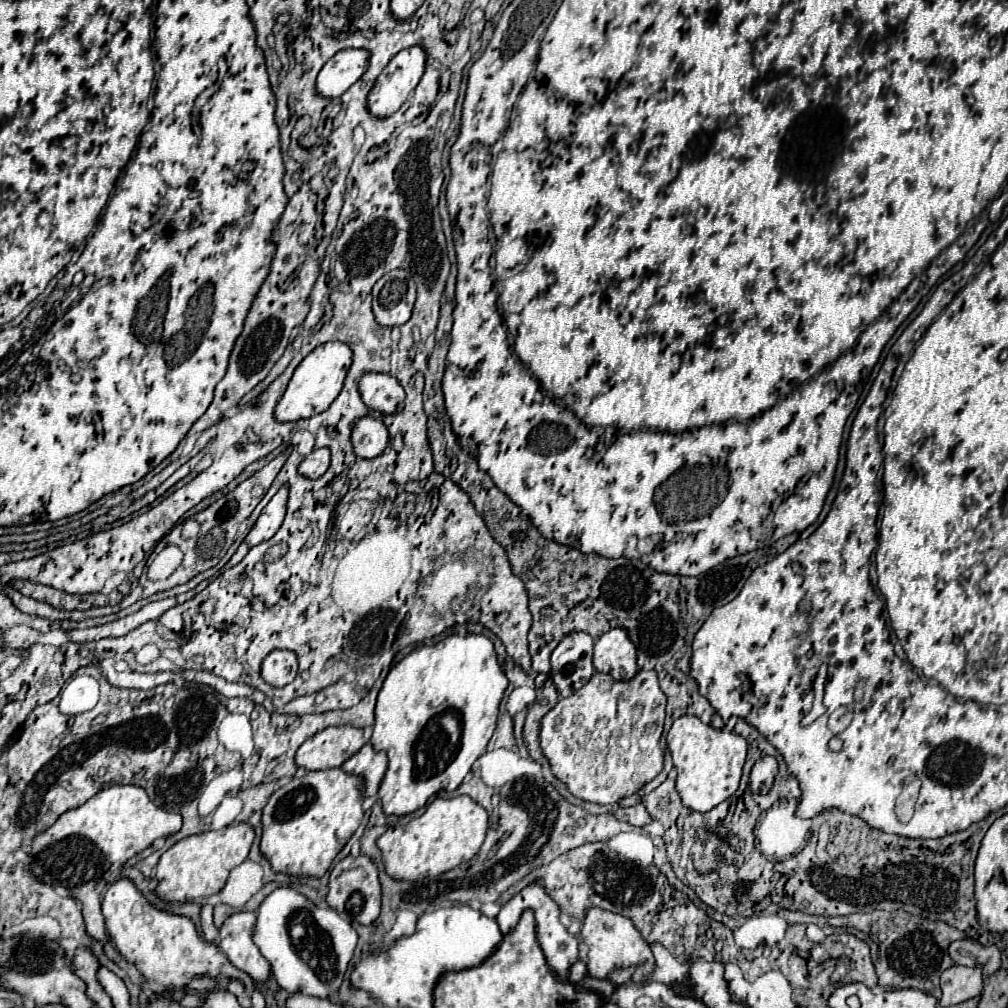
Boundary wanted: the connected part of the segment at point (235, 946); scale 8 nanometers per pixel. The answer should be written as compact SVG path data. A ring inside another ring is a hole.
M240 911L230 915L220 927L220 949L232 965L246 971L256 983L264 983L270 975L270 963L262 957L252 941L256 913Z

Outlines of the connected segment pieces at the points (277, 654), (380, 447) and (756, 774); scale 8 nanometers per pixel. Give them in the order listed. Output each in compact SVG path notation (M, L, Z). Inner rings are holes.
M274 649L262 661L262 679L274 687L284 687L294 681L298 673L298 661L292 651Z
M364 415L354 421L350 441L352 441L354 453L358 457L364 457L364 459L378 457L378 455L382 455L382 451L386 449L386 443L388 443L386 425L374 415Z
M762 757L752 767L752 773L750 773L750 787L752 787L752 791L768 793L770 787L772 787L772 781L776 777L776 771L778 771L776 759L774 757Z

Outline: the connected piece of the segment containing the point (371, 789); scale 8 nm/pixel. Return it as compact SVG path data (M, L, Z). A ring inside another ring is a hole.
M366 743L358 753L354 753L344 765L342 769L350 775L360 775L364 777L366 783L366 795L376 795L382 775L386 773L386 763L388 757L384 751L376 751L372 747L372 743Z

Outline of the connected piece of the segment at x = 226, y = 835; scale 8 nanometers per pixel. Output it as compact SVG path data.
M232 823L220 831L206 831L184 837L160 857L156 867L156 895L176 903L204 901L210 895L216 895L224 887L228 873L248 857L254 837L256 833L250 823Z

